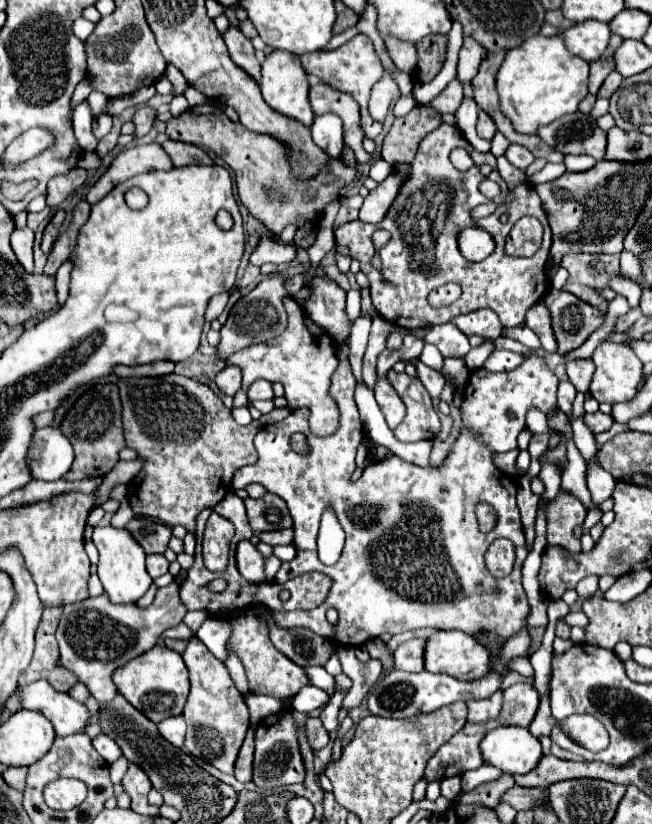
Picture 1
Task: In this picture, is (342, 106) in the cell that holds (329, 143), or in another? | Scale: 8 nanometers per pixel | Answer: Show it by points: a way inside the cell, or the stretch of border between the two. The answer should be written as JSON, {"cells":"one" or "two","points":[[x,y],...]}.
{"cells":"two","points":[[315,115],[331,113],[336,114],[339,118],[341,118],[344,130],[344,145]]}

